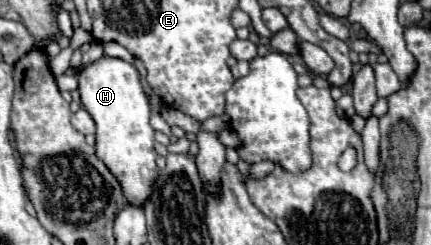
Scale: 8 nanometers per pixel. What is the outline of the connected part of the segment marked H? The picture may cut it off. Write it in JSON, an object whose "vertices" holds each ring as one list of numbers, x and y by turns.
{"vertices":[[104,55,82,69,78,83,82,107,96,123,96,155,118,179,126,199,134,205,142,205,152,191,158,167,154,151,154,129,150,127,150,103,142,89,138,69,124,59]]}

